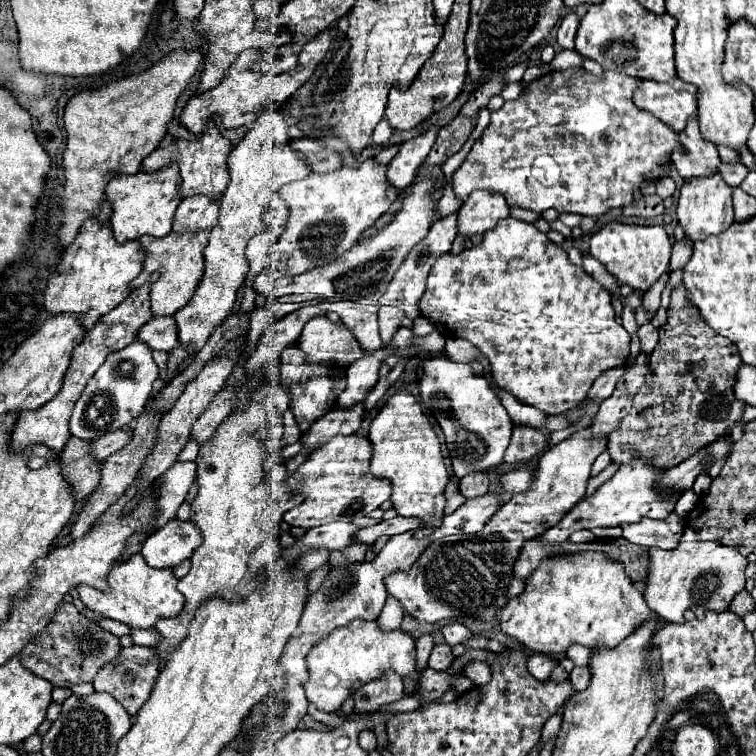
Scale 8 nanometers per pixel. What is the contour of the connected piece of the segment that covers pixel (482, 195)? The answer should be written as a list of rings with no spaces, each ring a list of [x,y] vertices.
[[[473,191],[459,209],[459,233],[467,237],[485,233],[503,217],[509,217],[509,205],[503,195],[495,195],[493,191]]]

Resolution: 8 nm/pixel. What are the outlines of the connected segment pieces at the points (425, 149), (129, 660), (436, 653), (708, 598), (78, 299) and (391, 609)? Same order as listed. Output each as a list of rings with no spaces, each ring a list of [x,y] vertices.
[[[431,127],[425,135],[415,137],[399,147],[397,155],[391,159],[387,167],[387,179],[393,189],[401,191],[403,187],[407,187],[407,183],[415,179],[417,169],[423,165],[425,157],[429,155],[435,143],[435,137],[437,137],[437,129]]]
[[[123,647],[121,653],[107,663],[93,679],[93,687],[95,691],[103,691],[103,693],[111,693],[125,709],[129,715],[137,715],[137,711],[141,709],[141,705],[149,699],[151,689],[157,681],[159,675],[159,659],[155,655],[155,651],[151,651],[151,647]]]
[[[447,643],[443,645],[435,645],[431,655],[429,655],[429,667],[435,669],[435,671],[445,671],[453,661],[453,655],[451,655],[451,647],[447,647]]]
[[[685,527],[679,547],[671,551],[653,547],[649,549],[649,555],[649,579],[643,597],[649,609],[663,621],[683,623],[685,609],[693,609],[697,617],[703,617],[703,613],[709,609],[727,611],[733,597],[745,589],[747,557],[739,555],[739,551],[735,551],[731,545],[695,539],[695,531],[691,531],[691,527]]]
[[[89,219],[75,241],[63,251],[55,273],[49,277],[43,307],[51,315],[79,315],[79,319],[83,319],[83,331],[87,333],[105,313],[115,309],[129,295],[129,283],[141,273],[141,265],[143,251],[137,241],[127,241],[121,245],[115,241],[109,225]]]
[[[387,597],[387,603],[381,611],[381,617],[377,619],[379,627],[383,631],[393,631],[393,629],[399,629],[401,625],[401,619],[403,619],[403,609],[399,605],[399,601],[395,601],[393,597]]]

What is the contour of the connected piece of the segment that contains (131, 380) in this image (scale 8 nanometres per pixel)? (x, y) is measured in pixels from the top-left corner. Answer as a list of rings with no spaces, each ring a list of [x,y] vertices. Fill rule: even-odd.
[[[133,341],[127,349],[111,353],[97,373],[87,383],[79,401],[75,403],[69,429],[73,437],[93,441],[109,431],[117,431],[139,417],[153,391],[153,383],[159,377],[159,369],[151,357],[151,349],[145,343]]]

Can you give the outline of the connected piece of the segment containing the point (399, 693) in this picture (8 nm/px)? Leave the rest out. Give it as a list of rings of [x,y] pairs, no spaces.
[[[387,671],[387,679],[373,679],[355,691],[355,711],[373,713],[383,705],[401,699],[403,695],[403,681],[399,675],[391,675],[391,671]]]

